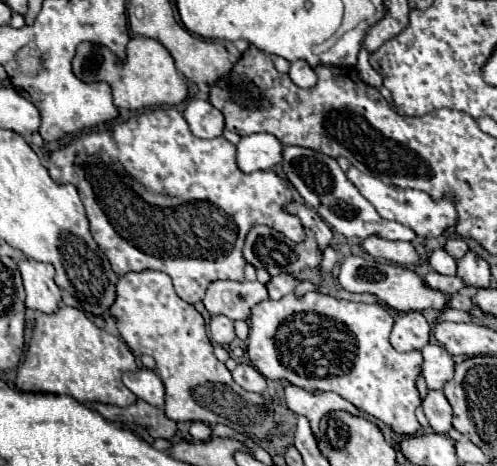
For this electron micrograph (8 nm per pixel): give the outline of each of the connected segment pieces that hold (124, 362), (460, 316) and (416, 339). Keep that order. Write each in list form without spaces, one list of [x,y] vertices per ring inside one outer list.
[[[61,304],[53,314],[39,314],[27,354],[17,370],[17,390],[67,394],[81,404],[103,402],[127,408],[137,396],[121,382],[123,372],[137,370],[135,356],[129,346],[95,326],[81,310]]]
[[[443,310],[439,318],[451,320],[451,322],[473,322],[473,316],[469,312],[461,312],[461,310]]]
[[[403,312],[391,330],[391,346],[399,352],[421,350],[429,342],[431,328],[421,312]]]

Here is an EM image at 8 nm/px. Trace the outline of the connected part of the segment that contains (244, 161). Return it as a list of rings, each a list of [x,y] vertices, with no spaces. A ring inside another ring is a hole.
[[[267,132],[243,136],[237,144],[237,166],[243,174],[271,170],[281,162],[281,150],[281,142]]]

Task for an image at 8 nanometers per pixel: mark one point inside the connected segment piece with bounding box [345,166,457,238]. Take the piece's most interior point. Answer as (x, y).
(429, 217)

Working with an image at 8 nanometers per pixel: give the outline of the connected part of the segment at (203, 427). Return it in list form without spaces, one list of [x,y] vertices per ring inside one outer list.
[[[193,422],[191,428],[189,428],[189,432],[191,432],[193,440],[199,440],[199,442],[209,442],[211,436],[213,436],[211,428],[207,424],[203,424],[203,422]]]

